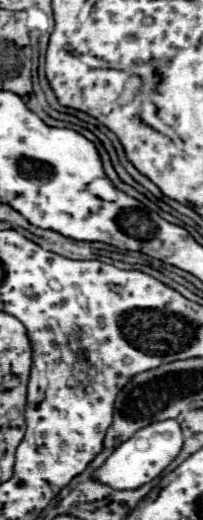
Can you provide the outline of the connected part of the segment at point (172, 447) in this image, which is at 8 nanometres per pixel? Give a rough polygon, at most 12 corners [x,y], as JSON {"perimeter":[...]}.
{"perimeter":[[176,419],[124,441],[94,479],[138,489],[158,477],[184,443]]}

